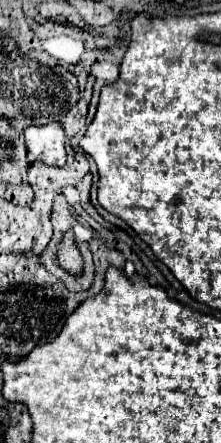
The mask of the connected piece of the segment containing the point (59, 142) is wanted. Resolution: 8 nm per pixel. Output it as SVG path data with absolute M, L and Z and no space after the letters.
M52 121L48 125L30 125L24 135L26 149L34 155L34 159L56 167L62 167L66 163L66 135L64 127L58 121Z

